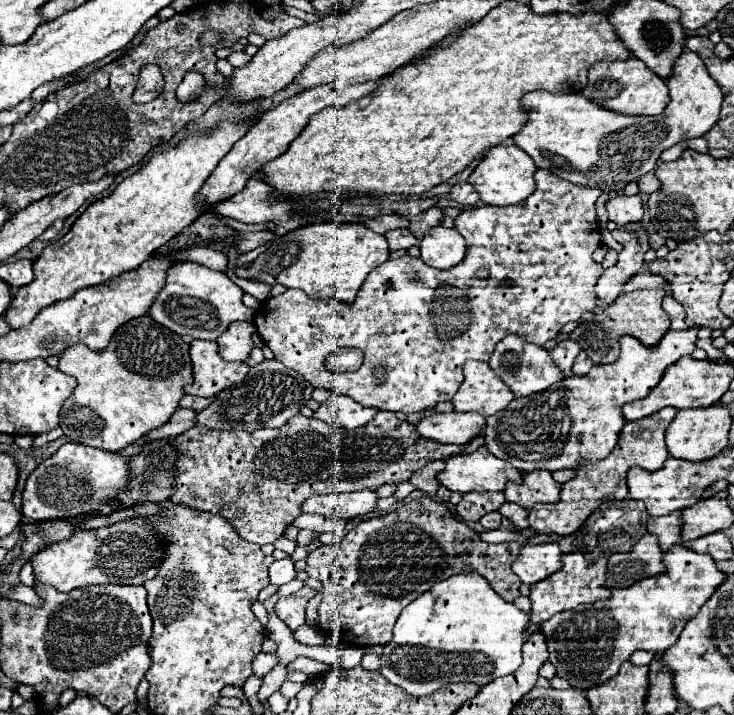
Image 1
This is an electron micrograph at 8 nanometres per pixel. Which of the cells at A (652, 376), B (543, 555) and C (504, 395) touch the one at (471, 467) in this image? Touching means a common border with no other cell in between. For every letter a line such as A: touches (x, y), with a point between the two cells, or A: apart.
A: touches (495, 455)
B: apart
C: apart

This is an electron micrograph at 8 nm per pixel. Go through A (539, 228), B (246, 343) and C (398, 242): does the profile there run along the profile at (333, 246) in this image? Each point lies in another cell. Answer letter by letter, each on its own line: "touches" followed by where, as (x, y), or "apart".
A: touches (334, 298)
B: apart
C: touches (387, 242)

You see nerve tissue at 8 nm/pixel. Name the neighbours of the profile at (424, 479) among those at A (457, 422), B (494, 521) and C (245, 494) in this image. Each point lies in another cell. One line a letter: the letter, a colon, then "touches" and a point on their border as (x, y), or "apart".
A: apart
B: apart
C: touches (424, 465)

